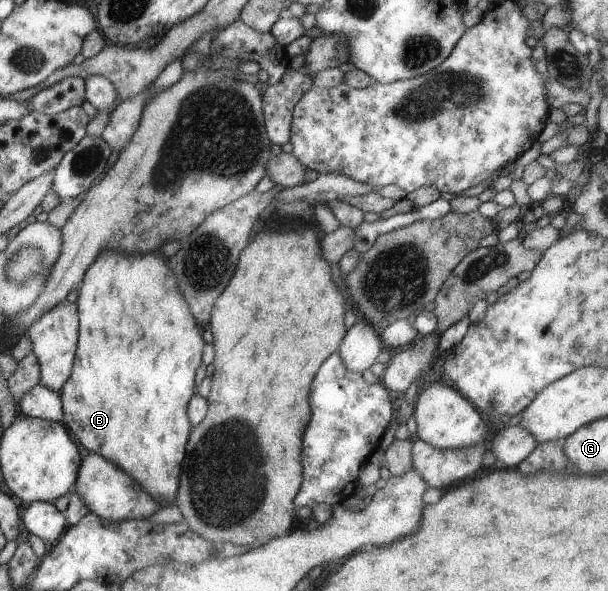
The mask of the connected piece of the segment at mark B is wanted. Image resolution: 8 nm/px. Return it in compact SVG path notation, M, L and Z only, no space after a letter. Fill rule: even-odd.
M157 250L157 252L149 252L149 254L117 254L117 252L105 252L101 254L101 258L97 258L97 262L88 270L84 284L80 286L79 298L77 298L77 306L80 307L80 345L76 350L76 366L72 372L72 377L59 393L62 401L62 412L65 426L73 431L73 438L77 438L77 443L89 450L89 453L99 454L102 458L108 459L109 462L116 463L117 466L129 474L136 480L137 484L145 490L145 494L149 494L151 498L155 498L157 502L161 502L163 506L173 506L176 504L177 494L180 492L179 474L183 474L183 466L185 460L185 444L191 432L189 420L187 420L187 402L195 396L195 372L201 366L201 358L203 358L203 330L201 326L195 322L191 308L187 304L187 300L183 298L183 294L179 292L177 286L177 278L173 274L173 270L167 266L167 258Z

